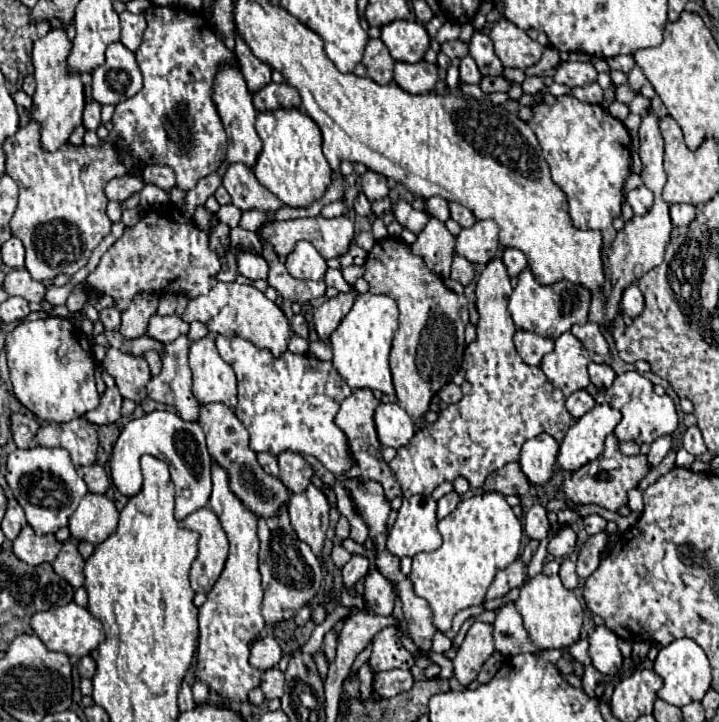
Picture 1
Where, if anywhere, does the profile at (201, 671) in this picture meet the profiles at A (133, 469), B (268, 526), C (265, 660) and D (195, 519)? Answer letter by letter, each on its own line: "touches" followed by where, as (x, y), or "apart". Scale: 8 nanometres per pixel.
A: touches (212, 482)
B: touches (262, 601)
C: touches (249, 656)
D: touches (228, 542)

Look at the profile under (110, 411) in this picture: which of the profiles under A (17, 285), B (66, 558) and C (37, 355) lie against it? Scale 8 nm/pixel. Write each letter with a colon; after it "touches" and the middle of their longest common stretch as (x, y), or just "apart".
A: apart
B: apart
C: touches (94, 408)

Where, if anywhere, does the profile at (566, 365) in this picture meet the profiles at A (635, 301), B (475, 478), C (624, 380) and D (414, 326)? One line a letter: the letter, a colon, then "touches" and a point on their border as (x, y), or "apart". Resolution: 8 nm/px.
A: apart
B: touches (550, 382)
C: apart
D: apart

